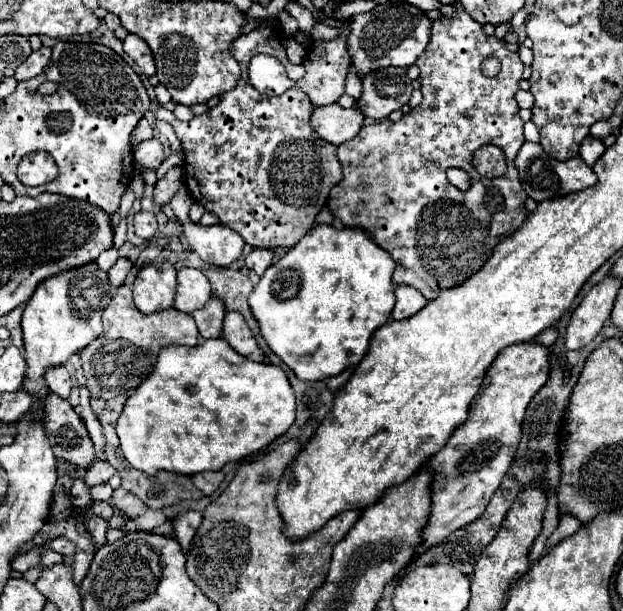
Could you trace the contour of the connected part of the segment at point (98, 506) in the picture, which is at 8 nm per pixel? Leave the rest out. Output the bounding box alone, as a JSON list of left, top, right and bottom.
[92,501,114,521]

